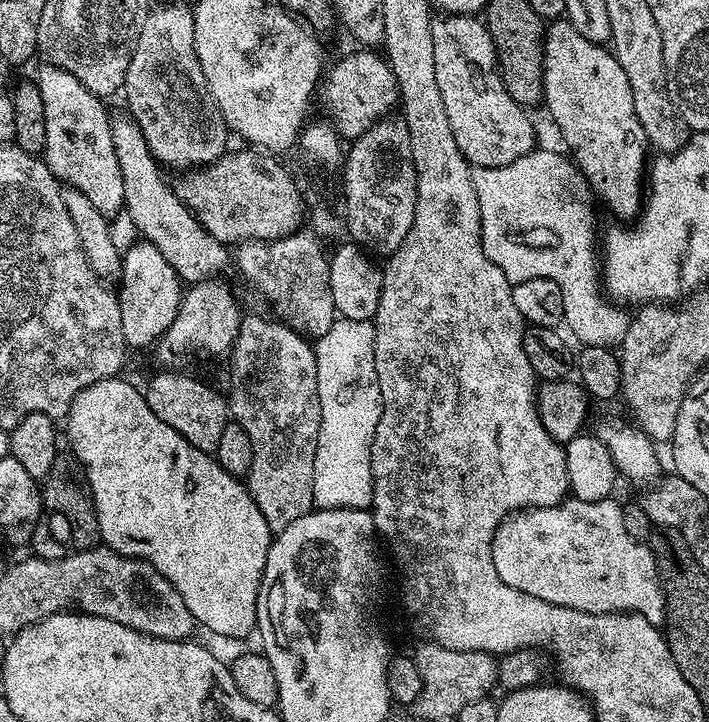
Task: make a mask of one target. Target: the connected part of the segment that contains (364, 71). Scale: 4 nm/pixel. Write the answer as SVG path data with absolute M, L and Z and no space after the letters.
M356 50L344 56L323 73L318 84L318 104L324 107L327 119L345 141L351 142L366 134L370 126L384 119L397 107L396 79L387 59L376 50Z

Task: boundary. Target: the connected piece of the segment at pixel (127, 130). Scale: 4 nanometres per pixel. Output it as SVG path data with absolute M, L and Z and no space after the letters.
M123 115L111 117L112 138L118 166L122 166L124 207L130 218L134 218L134 226L138 226L140 236L147 243L158 246L158 254L174 266L185 285L219 277L220 271L230 264L229 249L203 228L191 209L176 195L175 189L164 181L161 165L153 158L150 146L146 146L142 130L131 115Z

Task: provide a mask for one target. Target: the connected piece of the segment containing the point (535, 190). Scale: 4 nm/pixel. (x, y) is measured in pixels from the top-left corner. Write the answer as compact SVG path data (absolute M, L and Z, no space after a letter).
M540 146L527 152L522 158L514 158L514 162L506 166L476 168L473 171L472 185L476 191L480 211L482 250L486 258L490 258L490 262L494 262L494 266L498 266L502 274L506 274L511 285L526 282L528 276L550 278L558 282L558 290L562 290L566 328L580 339L581 345L612 348L623 340L630 316L629 313L624 313L627 311L623 307L609 302L602 291L596 220L592 217L591 206L576 197L582 177L575 163L563 151L560 152L551 152L550 149Z

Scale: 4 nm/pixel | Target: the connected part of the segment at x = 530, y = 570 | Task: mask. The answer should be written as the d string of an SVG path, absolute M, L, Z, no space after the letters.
M565 498L562 503L555 504L554 506L546 506L545 508L525 508L519 512L512 513L508 519L503 520L498 526L498 530L492 539L492 561L494 562L494 570L498 570L498 578L502 578L502 582L506 582L506 586L514 586L514 590L522 590L522 594L530 594L534 598L542 598L542 602L550 602L554 606L566 606L570 610L582 610L590 614L606 614L607 612L635 612L637 616L644 616L646 622L655 624L657 626L664 623L664 592L660 589L660 579L658 578L658 570L654 562L654 554L648 549L647 543L630 538L630 533L626 530L626 522L622 522L622 514L624 513L623 507L618 503L615 504L615 499L609 498L607 500L578 500L575 498Z

